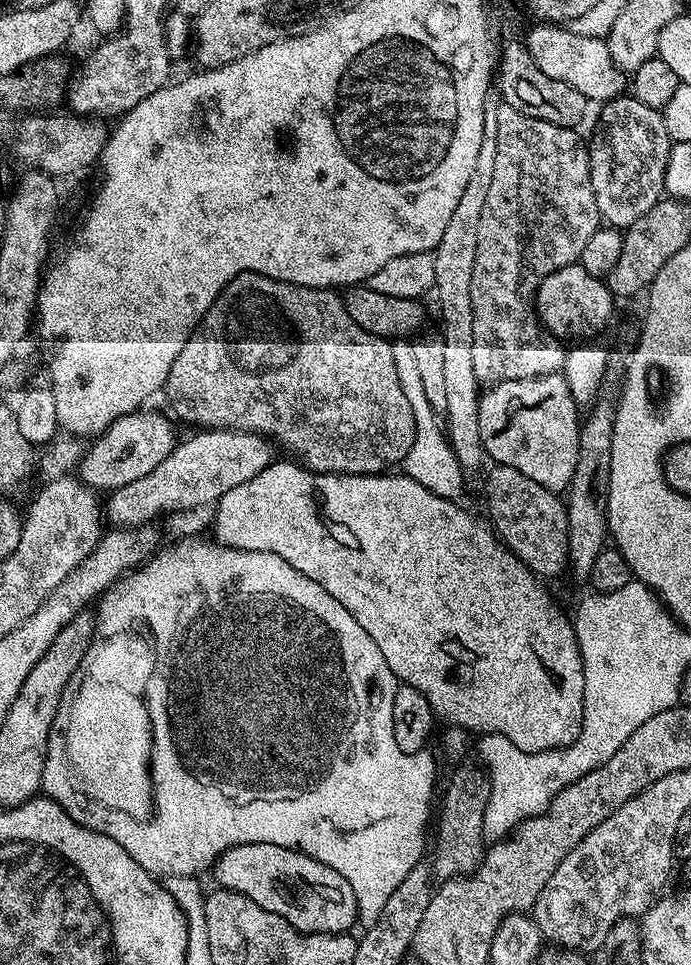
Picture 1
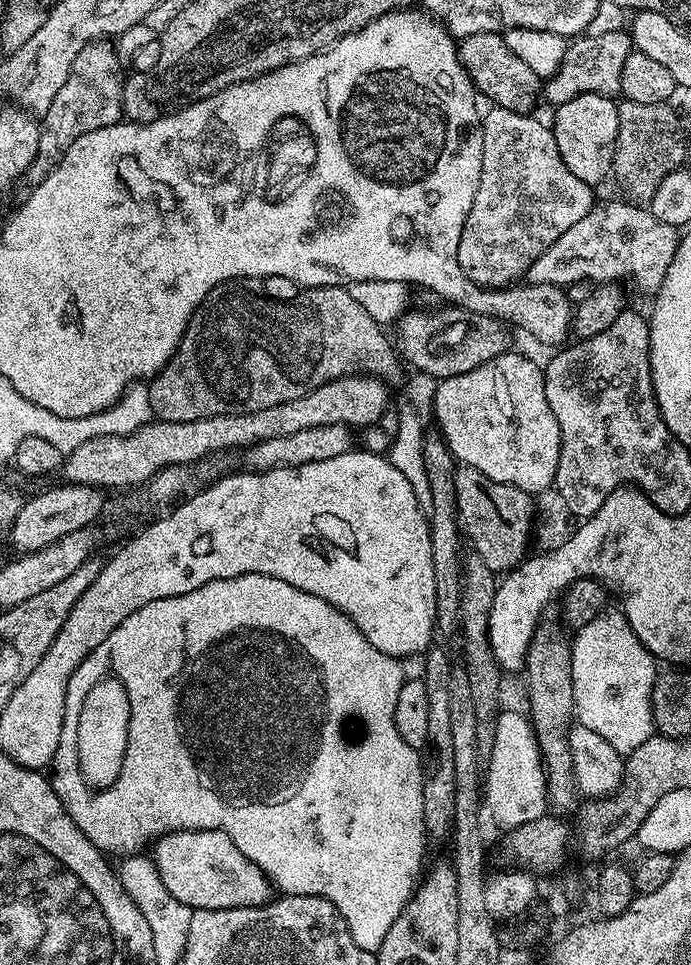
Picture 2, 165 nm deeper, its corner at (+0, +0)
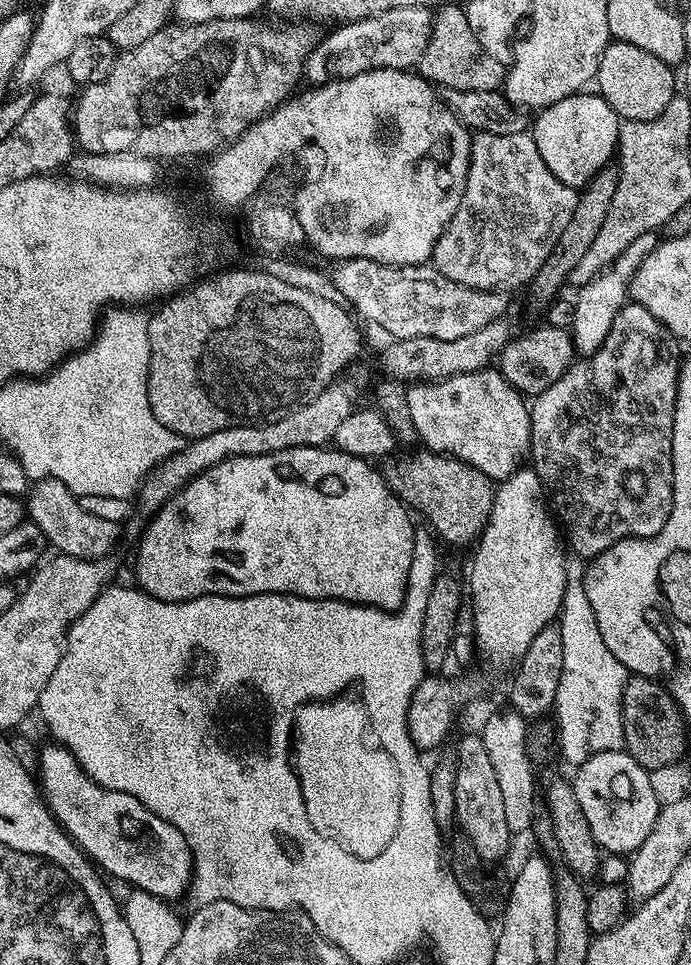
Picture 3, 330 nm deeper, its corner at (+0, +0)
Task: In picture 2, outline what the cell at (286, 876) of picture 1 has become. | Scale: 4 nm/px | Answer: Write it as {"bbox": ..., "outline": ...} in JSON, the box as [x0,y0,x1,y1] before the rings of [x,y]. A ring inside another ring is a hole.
{"bbox":[150,830,274,910],"outline":[[[222,830],[168,832],[155,841],[150,857],[162,878],[162,885],[193,910],[257,908],[274,896],[273,885],[263,870],[250,862],[250,858],[246,858]]]}

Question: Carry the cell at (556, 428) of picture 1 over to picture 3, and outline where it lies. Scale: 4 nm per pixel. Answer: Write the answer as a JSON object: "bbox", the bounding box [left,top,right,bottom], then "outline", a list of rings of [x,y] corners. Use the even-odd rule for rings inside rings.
{"bbox":[408,366,532,482],"outline":[[[489,366],[470,374],[458,374],[445,380],[413,383],[408,388],[408,405],[419,443],[427,451],[460,459],[476,467],[493,482],[507,480],[525,463],[529,455],[532,446],[532,413],[529,401],[514,386],[510,386],[510,382],[506,382],[506,378],[495,367]]]}

